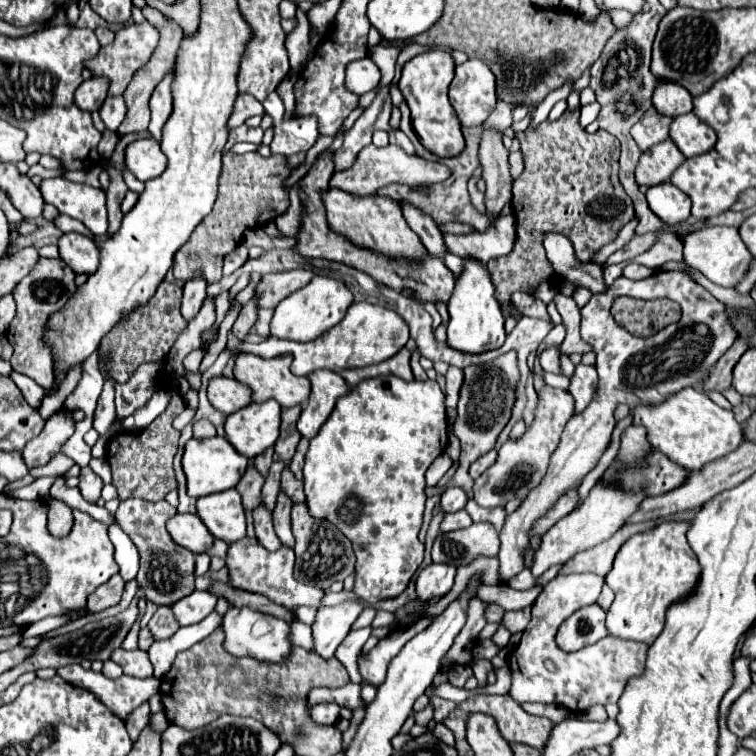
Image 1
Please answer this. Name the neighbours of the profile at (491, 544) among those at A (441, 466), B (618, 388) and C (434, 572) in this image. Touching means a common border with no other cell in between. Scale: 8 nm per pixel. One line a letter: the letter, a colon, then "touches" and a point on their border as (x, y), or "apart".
A: apart
B: touches (499, 544)
C: touches (445, 563)

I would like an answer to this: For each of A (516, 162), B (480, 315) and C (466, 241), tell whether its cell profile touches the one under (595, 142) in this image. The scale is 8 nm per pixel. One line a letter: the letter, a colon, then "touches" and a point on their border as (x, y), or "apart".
A: touches (523, 162)
B: touches (494, 285)
C: touches (513, 243)

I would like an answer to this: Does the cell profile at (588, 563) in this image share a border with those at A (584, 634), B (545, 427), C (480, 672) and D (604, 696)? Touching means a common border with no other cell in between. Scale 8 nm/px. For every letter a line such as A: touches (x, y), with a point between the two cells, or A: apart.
A: apart
B: apart
C: apart
D: touches (581, 572)

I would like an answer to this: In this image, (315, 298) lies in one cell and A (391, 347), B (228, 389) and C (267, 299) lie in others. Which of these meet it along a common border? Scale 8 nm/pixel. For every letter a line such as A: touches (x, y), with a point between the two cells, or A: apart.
A: touches (315, 337)
B: apart
C: touches (293, 291)

